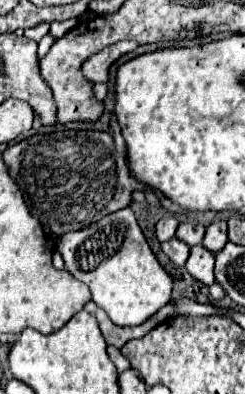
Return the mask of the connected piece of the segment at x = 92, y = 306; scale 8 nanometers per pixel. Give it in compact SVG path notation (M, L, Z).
M89 302L89 304L85 306L85 310L97 318L99 328L101 328L107 344L113 344L113 346L117 346L117 348L121 348L121 346L123 346L127 340L131 340L131 338L141 338L141 336L145 336L153 326L157 326L157 322L151 318L151 320L139 324L139 326L121 328L121 326L113 324L113 322L109 320L109 316L105 316L105 310L101 310L95 302Z

